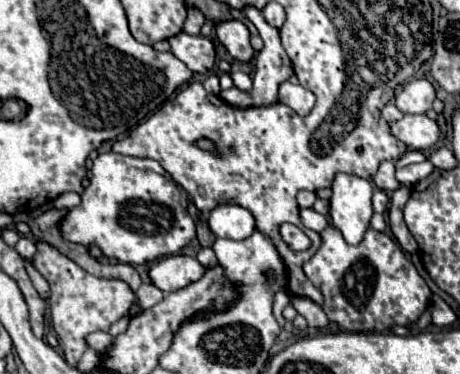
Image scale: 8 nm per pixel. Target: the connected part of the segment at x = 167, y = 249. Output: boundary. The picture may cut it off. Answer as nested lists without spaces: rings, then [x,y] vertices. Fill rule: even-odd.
[[[101,153],[93,161],[93,177],[81,203],[63,217],[63,237],[79,245],[97,245],[107,259],[143,265],[173,255],[195,237],[195,223],[187,211],[187,193],[153,159]]]

